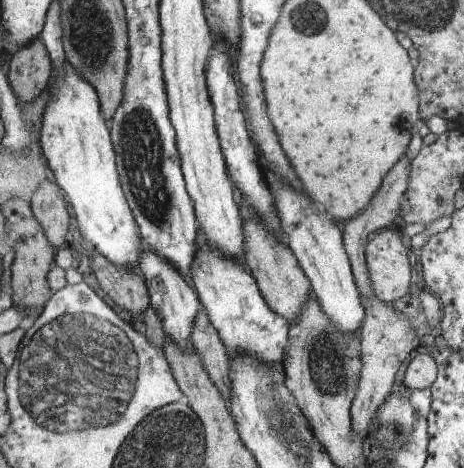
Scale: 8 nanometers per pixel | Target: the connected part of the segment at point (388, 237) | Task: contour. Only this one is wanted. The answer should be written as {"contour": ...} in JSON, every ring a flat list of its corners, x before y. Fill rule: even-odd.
{"contour":[[378,231,365,245,365,266,372,293,384,303,397,302,410,287,406,249,394,231]]}

